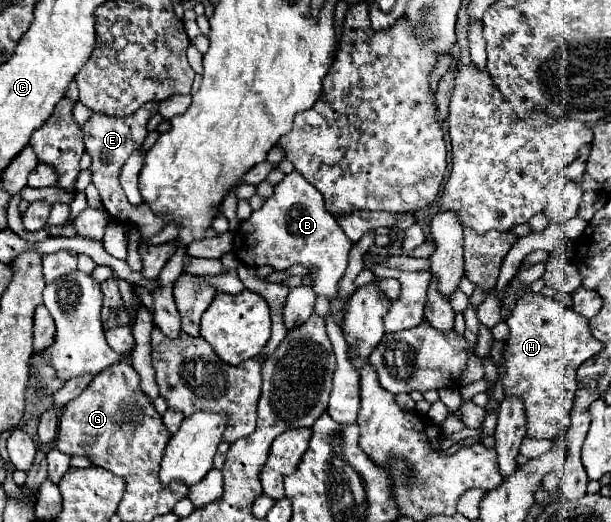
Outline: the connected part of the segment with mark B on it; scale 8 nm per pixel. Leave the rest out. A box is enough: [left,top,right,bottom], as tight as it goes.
[234,171,352,302]

